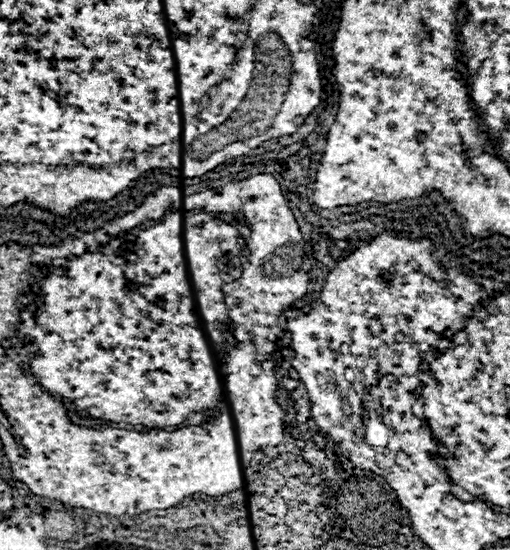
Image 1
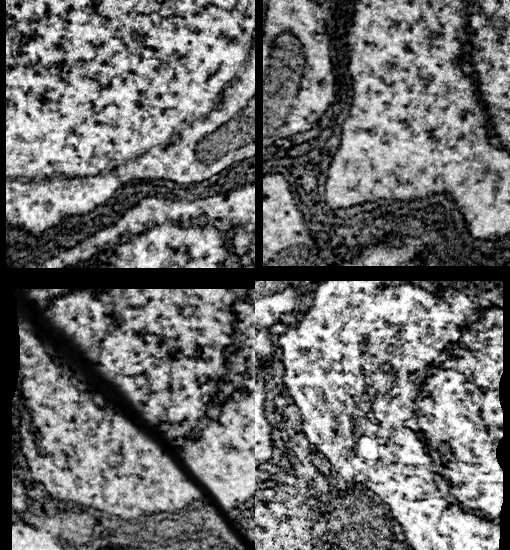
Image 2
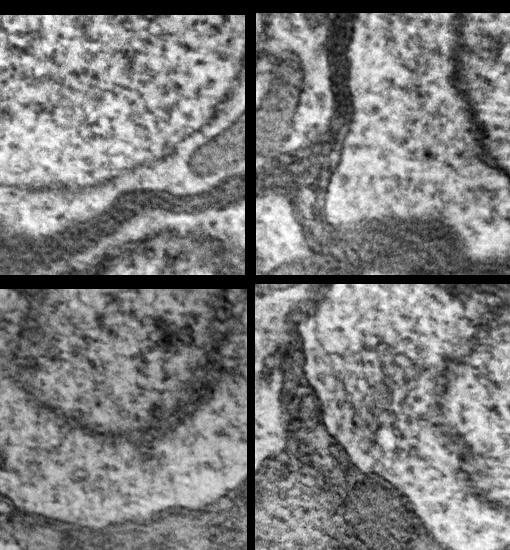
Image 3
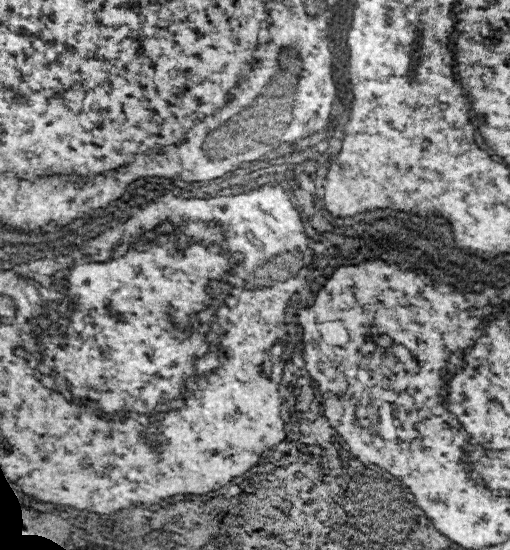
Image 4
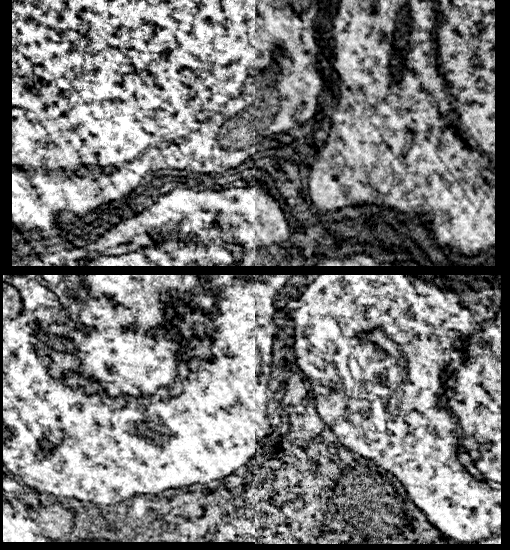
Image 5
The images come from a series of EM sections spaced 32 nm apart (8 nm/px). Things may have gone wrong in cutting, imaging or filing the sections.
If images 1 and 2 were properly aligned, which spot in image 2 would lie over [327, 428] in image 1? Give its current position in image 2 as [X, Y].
[317, 443]

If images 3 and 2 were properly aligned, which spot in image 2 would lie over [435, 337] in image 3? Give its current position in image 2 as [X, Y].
[420, 343]

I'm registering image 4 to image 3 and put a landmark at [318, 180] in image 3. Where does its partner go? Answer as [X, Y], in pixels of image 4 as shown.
[318, 167]

